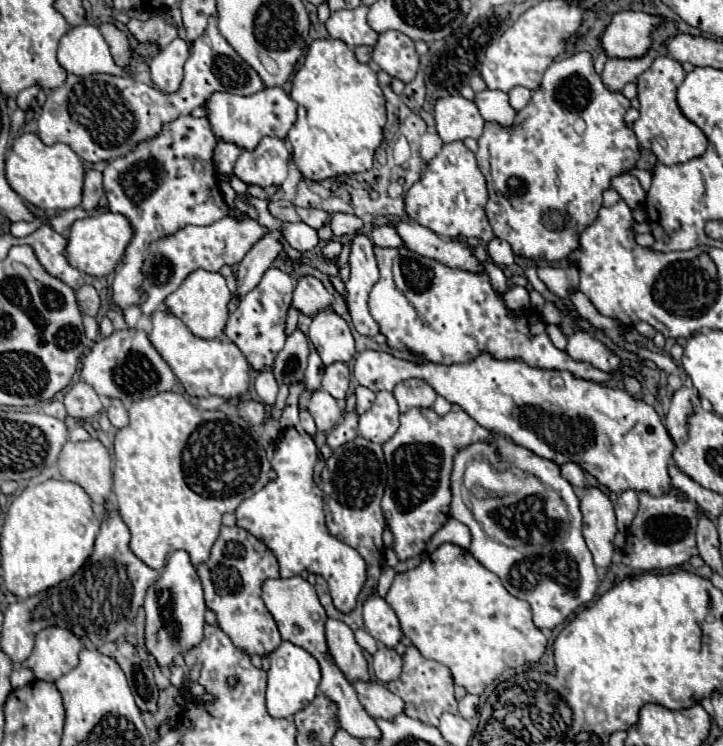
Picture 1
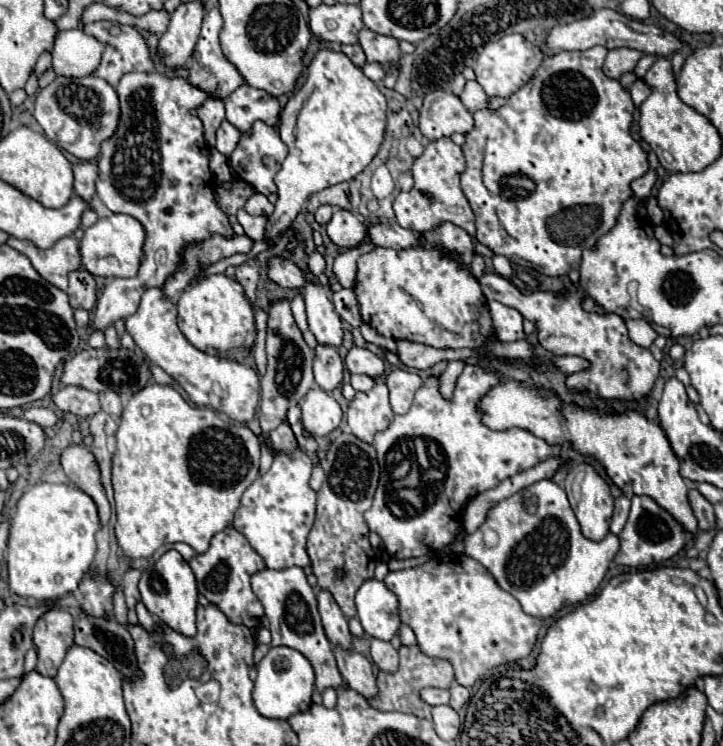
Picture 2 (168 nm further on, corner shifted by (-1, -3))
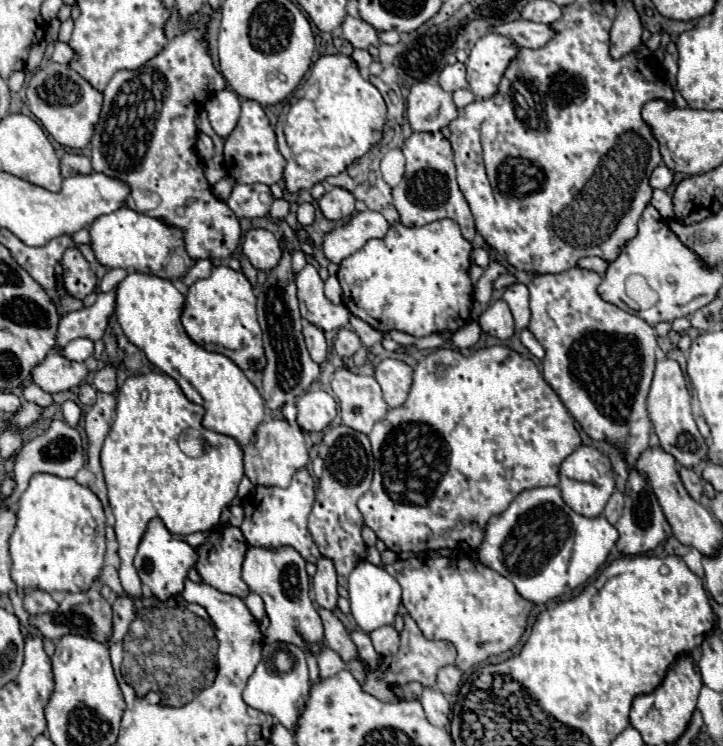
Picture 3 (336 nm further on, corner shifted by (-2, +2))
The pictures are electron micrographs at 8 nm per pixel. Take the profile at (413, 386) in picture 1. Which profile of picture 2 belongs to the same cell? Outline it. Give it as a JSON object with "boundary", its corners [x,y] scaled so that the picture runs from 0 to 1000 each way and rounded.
{"boundary":[[[544,495],[533,505],[533,513],[538,519],[538,535],[546,554],[563,554],[563,548],[571,540],[574,524],[585,519],[585,508],[577,500],[557,497],[557,495]]]}

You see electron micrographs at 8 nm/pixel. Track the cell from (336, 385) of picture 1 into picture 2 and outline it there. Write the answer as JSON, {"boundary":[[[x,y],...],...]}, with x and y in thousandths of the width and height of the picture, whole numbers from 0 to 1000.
{"boundary":[[[438,462],[433,495],[436,495],[436,511],[447,524],[458,527],[461,521],[472,519],[477,492],[474,492],[474,484],[472,484],[466,468]]]}

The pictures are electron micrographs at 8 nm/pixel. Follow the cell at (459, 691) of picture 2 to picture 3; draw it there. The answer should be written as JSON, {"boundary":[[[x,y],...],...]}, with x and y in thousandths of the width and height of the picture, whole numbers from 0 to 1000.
{"boundary":[[[611,893],[606,898],[606,925],[614,930],[628,930],[636,922],[636,898],[631,893]]]}

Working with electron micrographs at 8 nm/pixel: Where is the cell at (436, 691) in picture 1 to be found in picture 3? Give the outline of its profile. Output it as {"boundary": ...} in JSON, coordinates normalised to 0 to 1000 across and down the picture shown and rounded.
{"boundary":[[[562,823],[559,826],[559,845],[553,847],[553,871],[539,882],[539,890],[531,893],[531,887],[528,887],[517,901],[509,901],[501,922],[509,930],[520,933],[523,938],[548,941],[550,936],[539,925],[542,917],[562,917],[562,914],[575,912],[586,922],[603,920],[603,901],[614,890],[628,890],[628,885],[631,885],[631,869],[628,869],[625,861],[620,861],[620,858],[589,858],[586,850],[581,847],[581,842],[575,839],[575,834]]]}

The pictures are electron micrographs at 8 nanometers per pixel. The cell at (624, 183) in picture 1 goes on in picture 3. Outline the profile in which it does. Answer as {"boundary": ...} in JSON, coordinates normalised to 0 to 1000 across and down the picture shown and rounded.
{"boundary":[[[913,220],[905,231],[902,231],[902,239],[899,239],[899,247],[902,252],[913,252],[913,255],[921,255],[932,241],[932,233],[927,225],[921,225],[918,220]]]}

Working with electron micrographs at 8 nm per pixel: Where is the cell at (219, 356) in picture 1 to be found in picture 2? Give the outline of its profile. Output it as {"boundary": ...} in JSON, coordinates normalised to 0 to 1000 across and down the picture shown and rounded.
{"boundary":[[[203,387],[189,420],[173,428],[173,438],[206,484],[228,495],[253,519],[261,538],[306,551],[331,567],[350,562],[358,538],[355,497],[339,487],[297,479],[267,465],[245,438],[245,412],[223,395],[223,387]]]}

